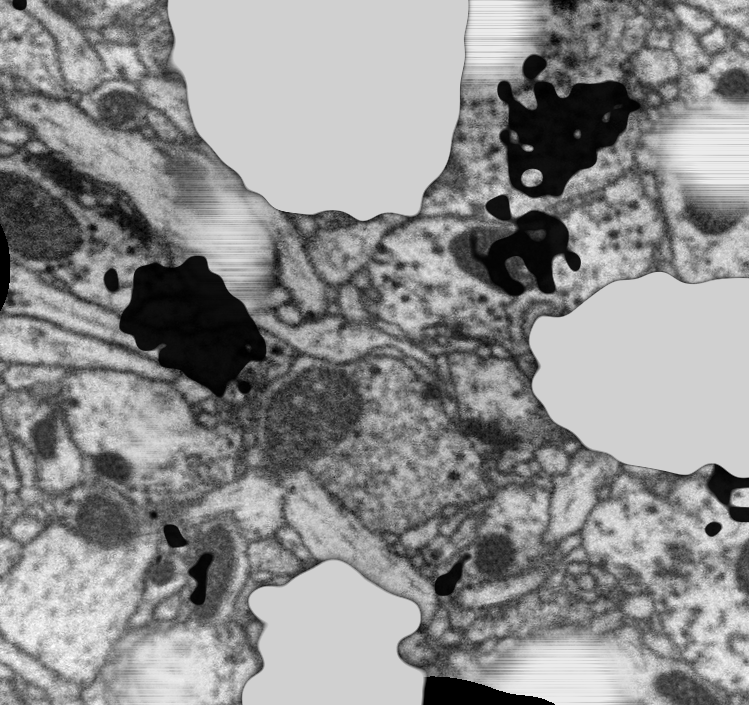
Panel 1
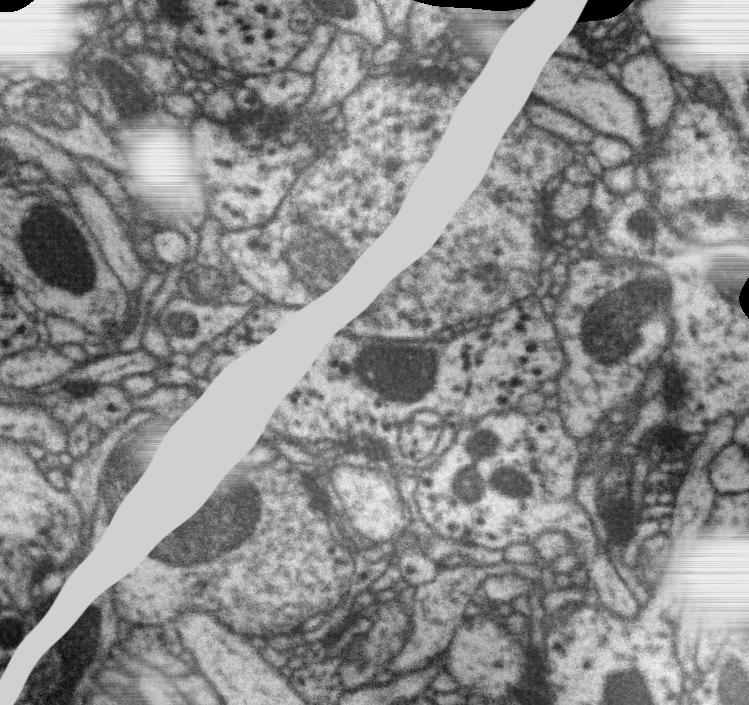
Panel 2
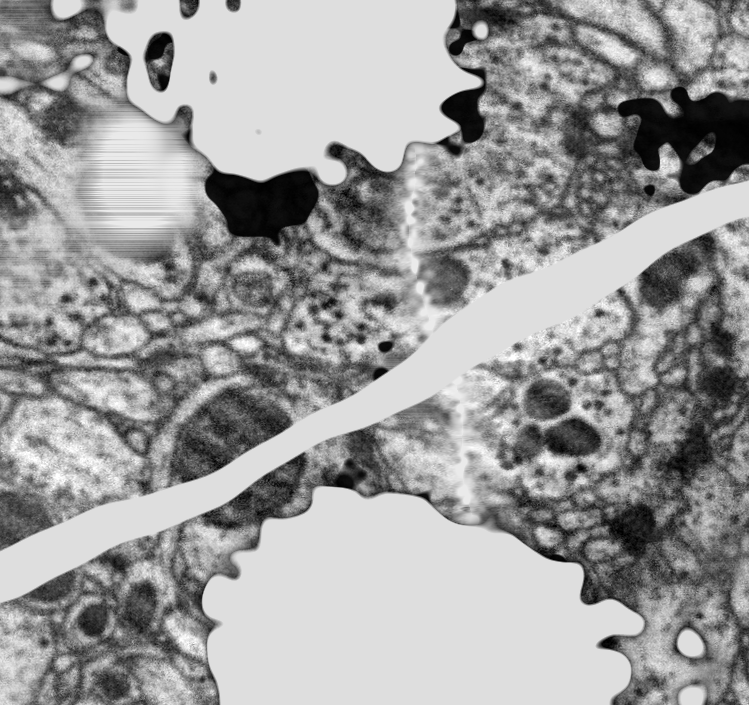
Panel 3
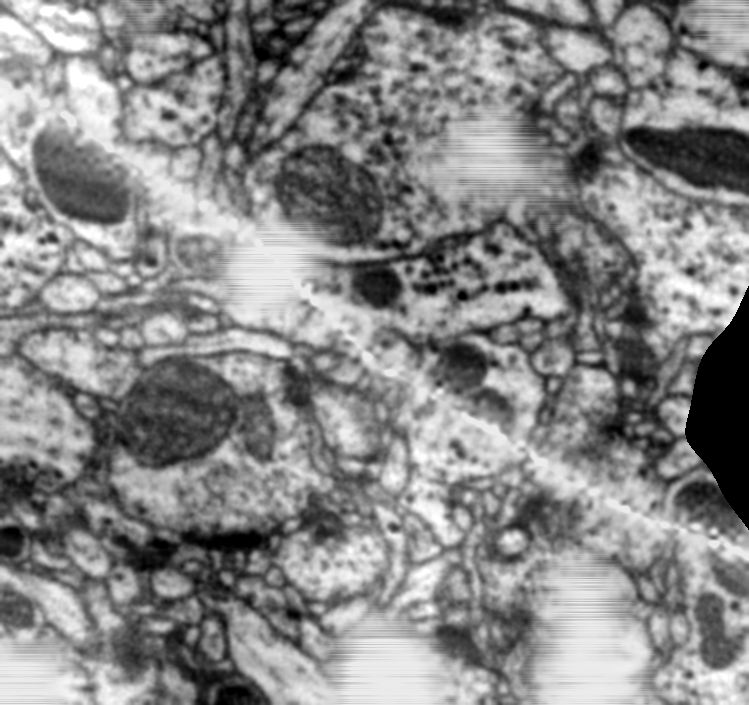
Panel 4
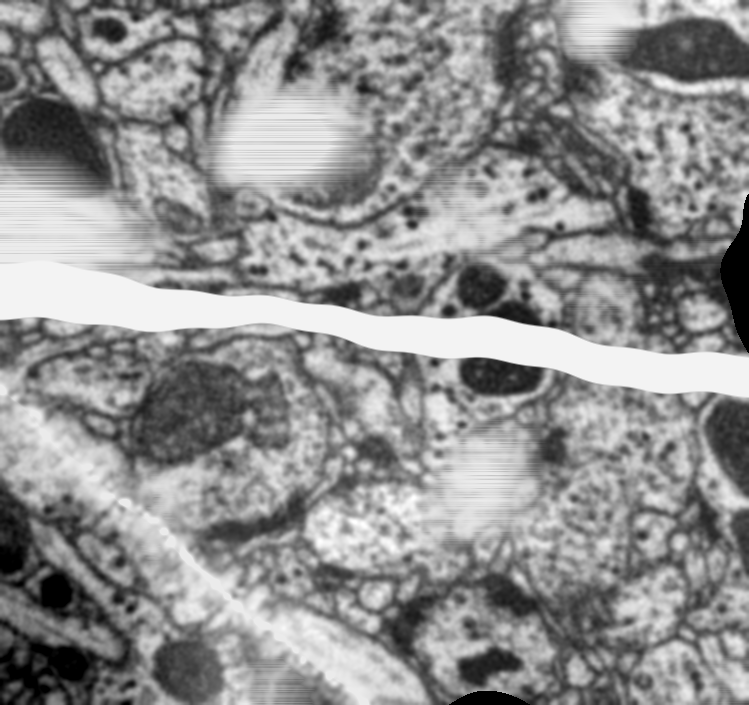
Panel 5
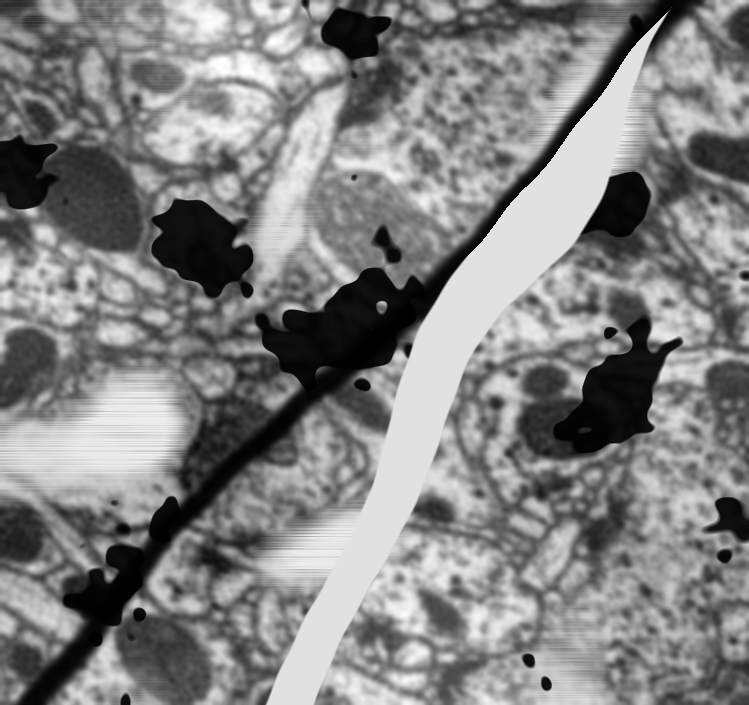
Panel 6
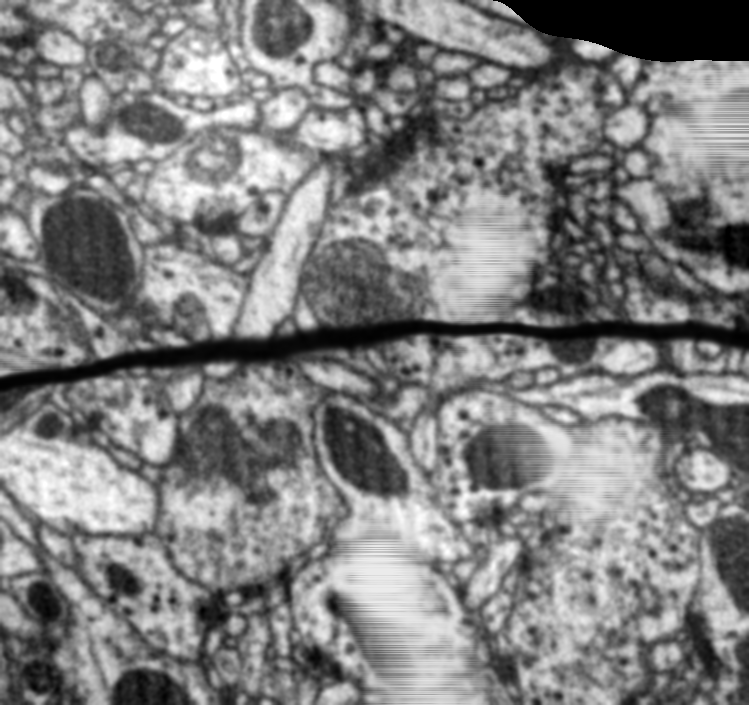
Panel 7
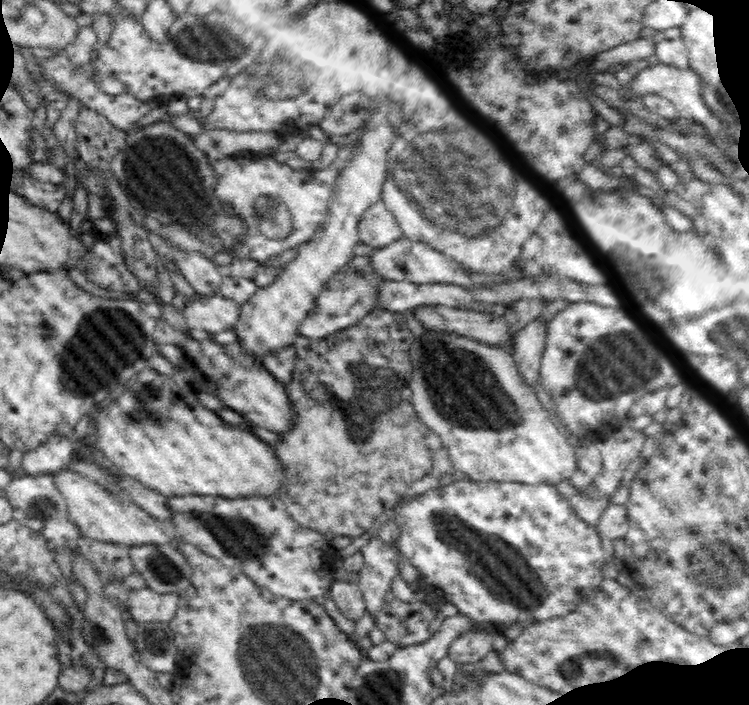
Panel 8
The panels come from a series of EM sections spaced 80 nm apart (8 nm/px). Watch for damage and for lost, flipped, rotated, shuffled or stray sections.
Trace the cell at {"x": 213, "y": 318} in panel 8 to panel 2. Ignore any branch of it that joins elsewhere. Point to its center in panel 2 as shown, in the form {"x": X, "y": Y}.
{"x": 44, "y": 365}

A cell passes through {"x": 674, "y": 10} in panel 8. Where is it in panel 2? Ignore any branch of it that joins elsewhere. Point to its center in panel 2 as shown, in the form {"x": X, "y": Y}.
{"x": 547, "y": 117}

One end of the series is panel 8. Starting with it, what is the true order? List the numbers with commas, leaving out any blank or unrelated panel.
8, 7, 6, 5, 4, 3, 2, 1

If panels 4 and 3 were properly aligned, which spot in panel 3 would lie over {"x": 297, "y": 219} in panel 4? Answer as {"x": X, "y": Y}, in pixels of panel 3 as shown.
{"x": 355, "y": 243}

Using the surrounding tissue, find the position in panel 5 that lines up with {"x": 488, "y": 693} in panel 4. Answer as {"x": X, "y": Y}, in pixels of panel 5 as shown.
{"x": 539, "y": 646}

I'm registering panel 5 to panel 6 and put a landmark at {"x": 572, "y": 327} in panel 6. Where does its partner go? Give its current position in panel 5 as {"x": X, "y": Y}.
{"x": 497, "y": 226}

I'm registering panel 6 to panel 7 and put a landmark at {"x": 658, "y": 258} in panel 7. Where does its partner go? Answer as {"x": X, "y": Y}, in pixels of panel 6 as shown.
{"x": 701, "y": 183}

